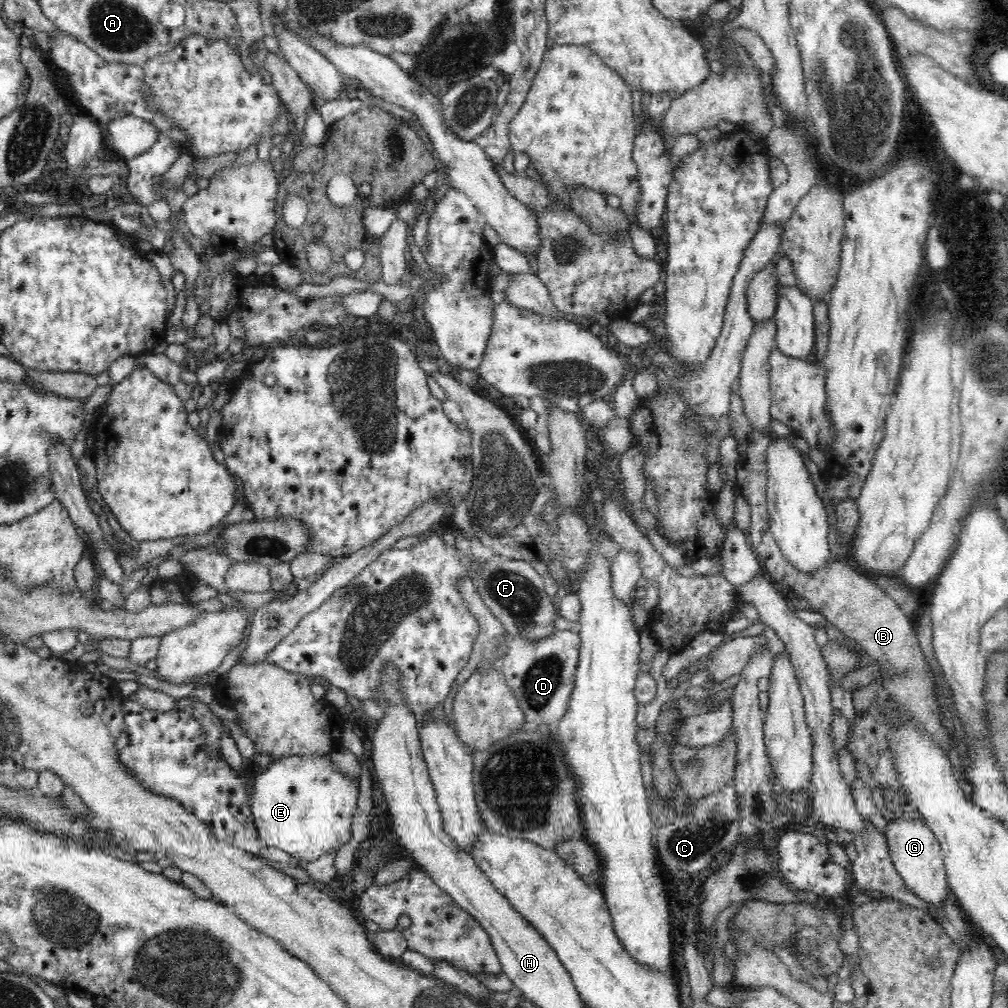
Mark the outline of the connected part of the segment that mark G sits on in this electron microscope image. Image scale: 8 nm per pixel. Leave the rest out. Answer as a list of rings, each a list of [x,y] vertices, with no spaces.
[[[894,816],[892,820],[887,821],[885,835],[889,853],[900,877],[916,895],[920,895],[928,903],[934,903],[939,915],[939,906],[943,898],[950,894],[950,890],[942,847],[936,835],[927,827],[924,820],[912,820],[902,816]]]

